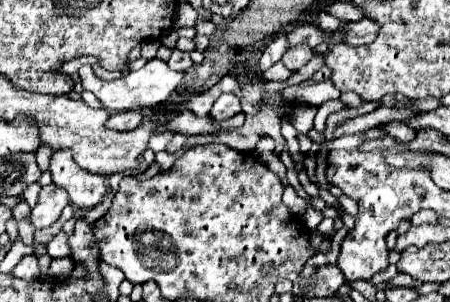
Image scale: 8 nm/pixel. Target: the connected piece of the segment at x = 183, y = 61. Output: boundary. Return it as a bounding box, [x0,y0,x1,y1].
[167,49,193,71]

